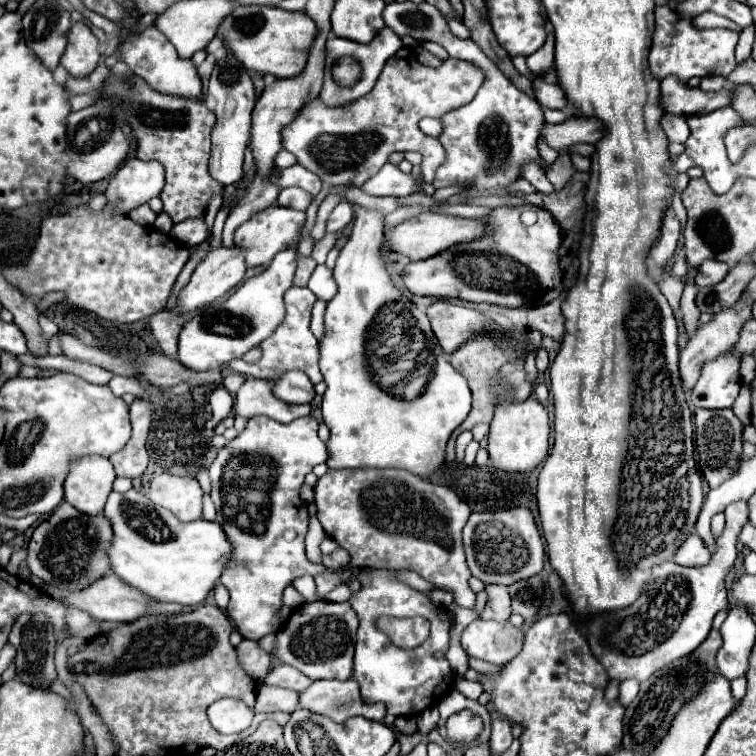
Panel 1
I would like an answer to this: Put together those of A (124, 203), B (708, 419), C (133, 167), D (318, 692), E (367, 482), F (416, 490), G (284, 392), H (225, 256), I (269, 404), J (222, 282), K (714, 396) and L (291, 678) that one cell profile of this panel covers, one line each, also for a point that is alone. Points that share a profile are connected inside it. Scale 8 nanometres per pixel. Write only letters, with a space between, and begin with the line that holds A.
A C
B
D
E F
G
H J
I
K
L

